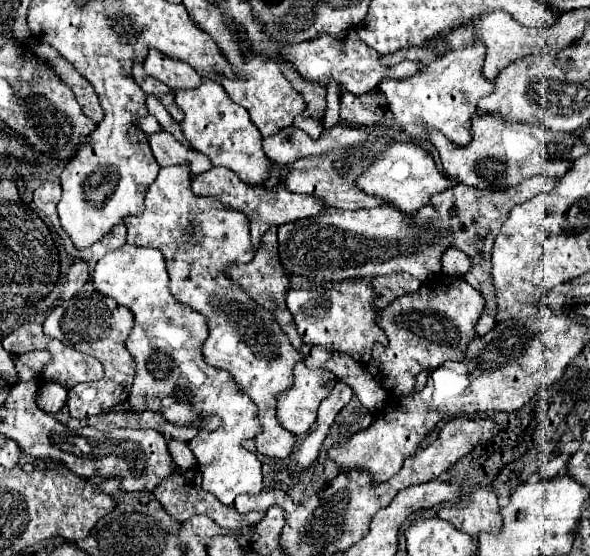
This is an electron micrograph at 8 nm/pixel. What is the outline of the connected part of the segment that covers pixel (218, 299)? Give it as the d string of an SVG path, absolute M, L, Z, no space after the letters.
M173 165L173 167L161 167L157 179L153 181L151 189L145 197L145 211L141 215L125 217L127 227L127 243L137 247L153 247L159 249L165 257L169 279L171 279L171 293L177 297L177 301L189 305L191 309L203 313L209 321L209 337L203 345L203 357L209 365L217 369L225 369L231 373L233 381L239 385L243 393L253 399L257 405L257 419L261 421L261 433L253 439L255 447L261 455L267 455L271 459L285 459L295 447L295 435L283 429L275 419L275 397L277 393L285 391L289 383L293 381L293 365L297 361L303 361L303 355L293 349L281 327L275 323L273 315L259 307L255 301L249 299L249 295L239 289L235 283L231 283L223 269L235 261L235 263L249 263L253 259L253 251L249 245L249 221L243 213L225 209L223 205L217 205L215 199L193 195L189 185L189 165Z

